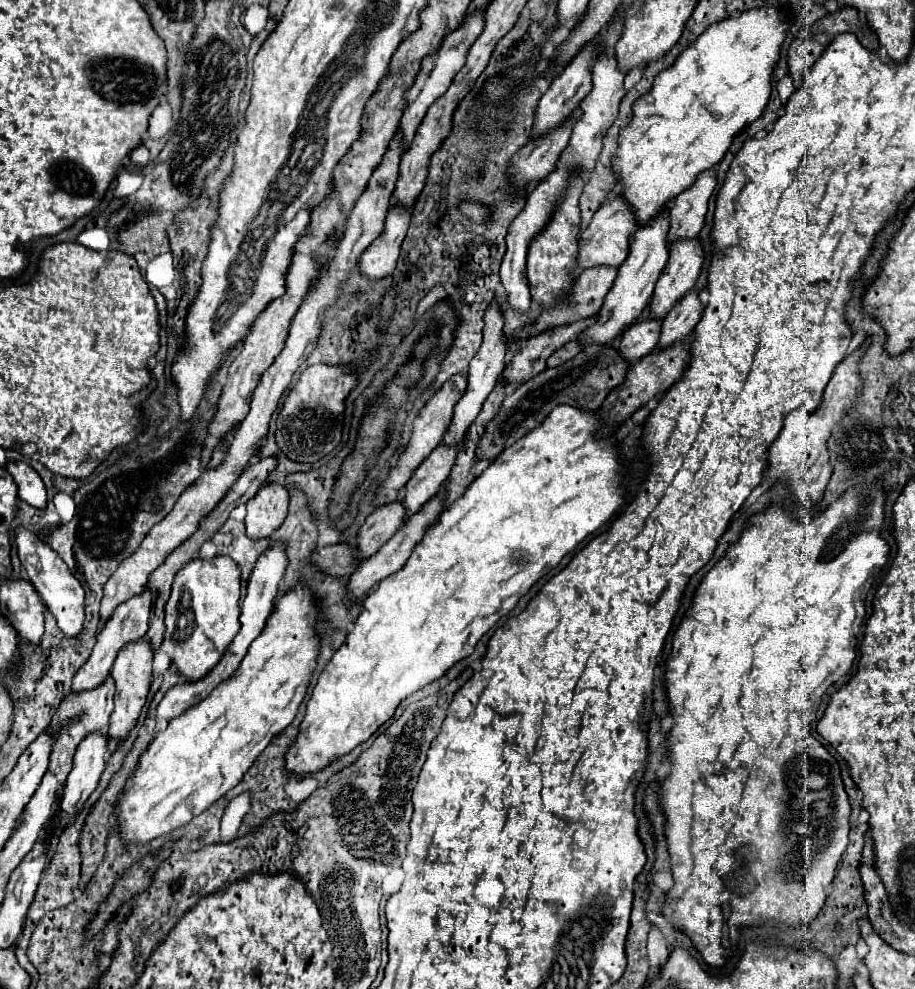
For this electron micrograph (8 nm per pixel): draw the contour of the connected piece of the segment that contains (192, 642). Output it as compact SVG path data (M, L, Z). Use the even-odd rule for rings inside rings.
M196 557L186 567L182 567L180 573L176 573L176 579L172 583L172 595L166 603L166 633L160 649L170 655L172 663L176 665L176 671L186 681L192 683L204 679L226 655L230 643L234 641L240 629L238 601L240 601L240 569L228 557L214 557L210 561Z

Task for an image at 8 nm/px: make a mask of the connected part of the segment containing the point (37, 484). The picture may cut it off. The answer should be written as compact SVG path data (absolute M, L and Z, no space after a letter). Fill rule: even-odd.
M8 461L6 469L10 471L10 475L18 485L18 497L32 507L44 509L48 501L48 493L42 477L24 461Z

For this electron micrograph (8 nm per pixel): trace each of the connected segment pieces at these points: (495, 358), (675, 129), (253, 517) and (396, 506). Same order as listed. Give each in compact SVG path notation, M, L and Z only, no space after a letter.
M494 299L490 303L490 309L484 315L484 341L482 341L482 347L478 349L478 353L474 355L474 359L470 361L470 367L468 367L468 389L466 389L462 401L458 401L458 405L454 409L454 419L450 423L448 433L444 435L444 443L456 443L456 441L460 441L464 437L466 429L472 425L472 421L480 413L482 403L486 401L486 397L490 395L494 385L500 381L502 371L506 369L506 353L508 353L508 345L506 345L506 335L504 335L504 313L502 313L500 303Z
M764 5L764 7L754 7L754 9L746 9L742 11L738 17L732 15L732 17L726 17L718 23L712 23L700 37L698 41L694 41L694 45L690 45L686 51L680 53L680 57L674 61L674 65L670 65L670 69L664 69L656 79L654 79L654 85L652 85L652 91L650 91L650 99L638 99L634 103L634 117L632 117L632 123L622 129L620 133L620 139L618 139L618 151L614 153L614 173L618 175L618 183L620 183L620 189L622 189L622 195L626 197L626 201L634 207L636 211L636 219L638 223L646 223L650 217L654 217L662 207L668 205L670 199L674 199L678 193L682 193L682 189L686 189L686 185L690 185L690 181L694 181L694 177L702 171L702 169L708 169L708 167L714 167L722 161L722 157L726 155L728 147L732 145L732 139L738 131L742 131L746 125L754 123L764 107L768 105L770 101L770 93L772 93L772 77L774 77L774 69L780 61L780 51L782 51L782 43L788 35L788 29L790 29L790 17L778 9L776 5Z
M266 481L260 491L246 503L246 533L254 539L270 537L286 519L288 489L280 483Z
M392 501L380 505L362 525L358 533L360 557L374 555L402 525L406 519L406 509L402 501Z

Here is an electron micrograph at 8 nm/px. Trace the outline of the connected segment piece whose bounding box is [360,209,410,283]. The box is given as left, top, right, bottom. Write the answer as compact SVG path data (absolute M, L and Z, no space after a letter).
M402 209L388 211L382 235L360 257L360 273L366 281L374 283L394 273L400 255L400 245L408 231L408 223L410 213L402 213Z

